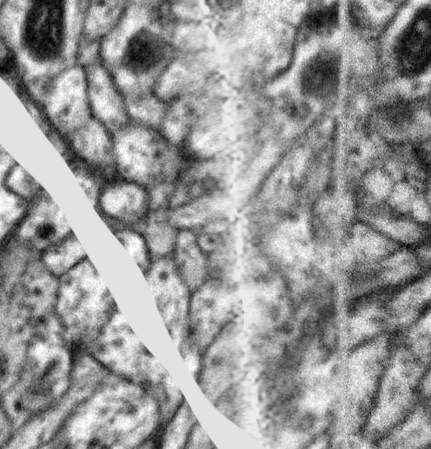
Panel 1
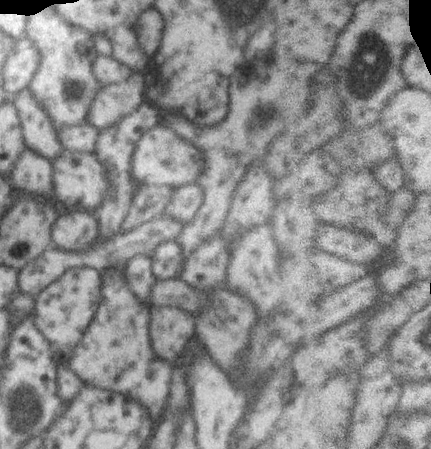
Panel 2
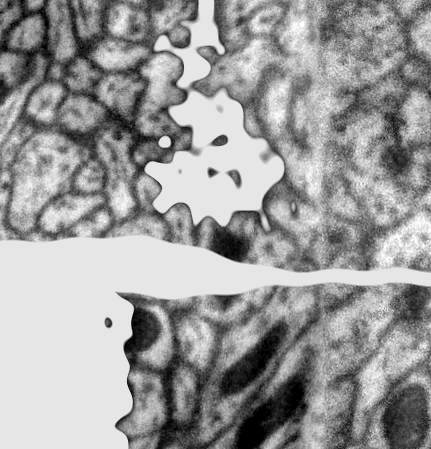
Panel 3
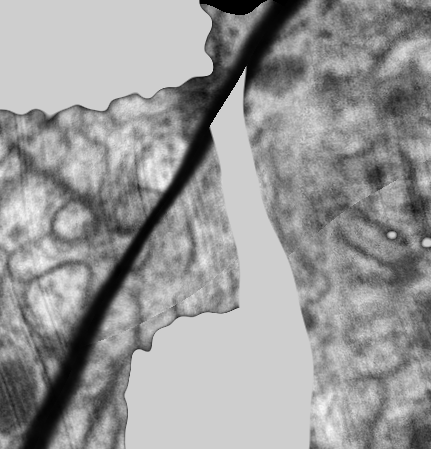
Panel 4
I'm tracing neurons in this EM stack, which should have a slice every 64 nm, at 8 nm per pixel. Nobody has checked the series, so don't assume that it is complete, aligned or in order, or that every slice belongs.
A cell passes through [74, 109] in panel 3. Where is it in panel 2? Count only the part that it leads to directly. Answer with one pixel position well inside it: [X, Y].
[79, 181]

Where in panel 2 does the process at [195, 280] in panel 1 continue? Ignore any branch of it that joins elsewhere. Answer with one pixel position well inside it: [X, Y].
[138, 270]

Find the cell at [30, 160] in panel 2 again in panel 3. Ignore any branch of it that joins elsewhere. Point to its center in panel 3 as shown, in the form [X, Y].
[42, 108]

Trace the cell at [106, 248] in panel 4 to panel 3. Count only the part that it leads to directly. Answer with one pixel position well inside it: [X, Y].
[65, 211]

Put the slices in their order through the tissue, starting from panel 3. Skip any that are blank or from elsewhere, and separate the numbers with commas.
3, 4, 2, 1

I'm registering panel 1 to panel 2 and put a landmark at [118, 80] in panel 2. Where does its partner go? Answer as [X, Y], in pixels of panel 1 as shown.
[191, 44]

